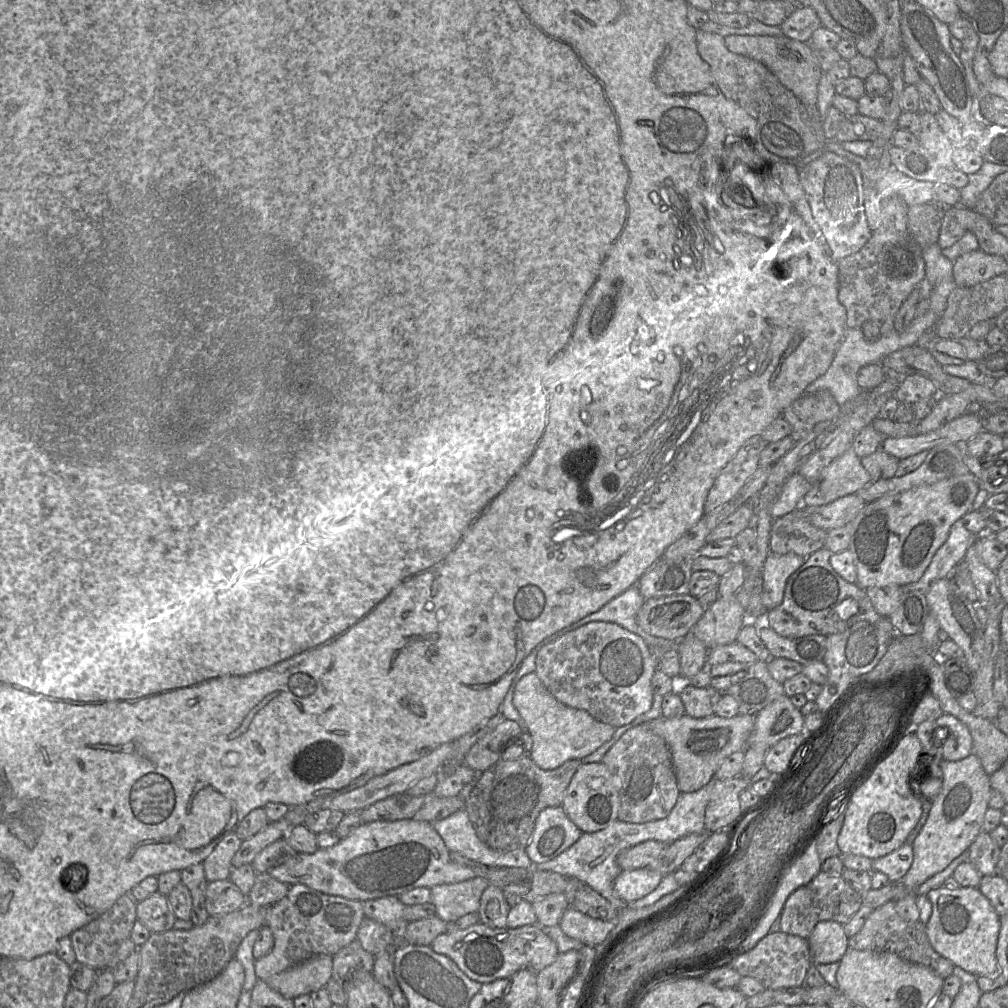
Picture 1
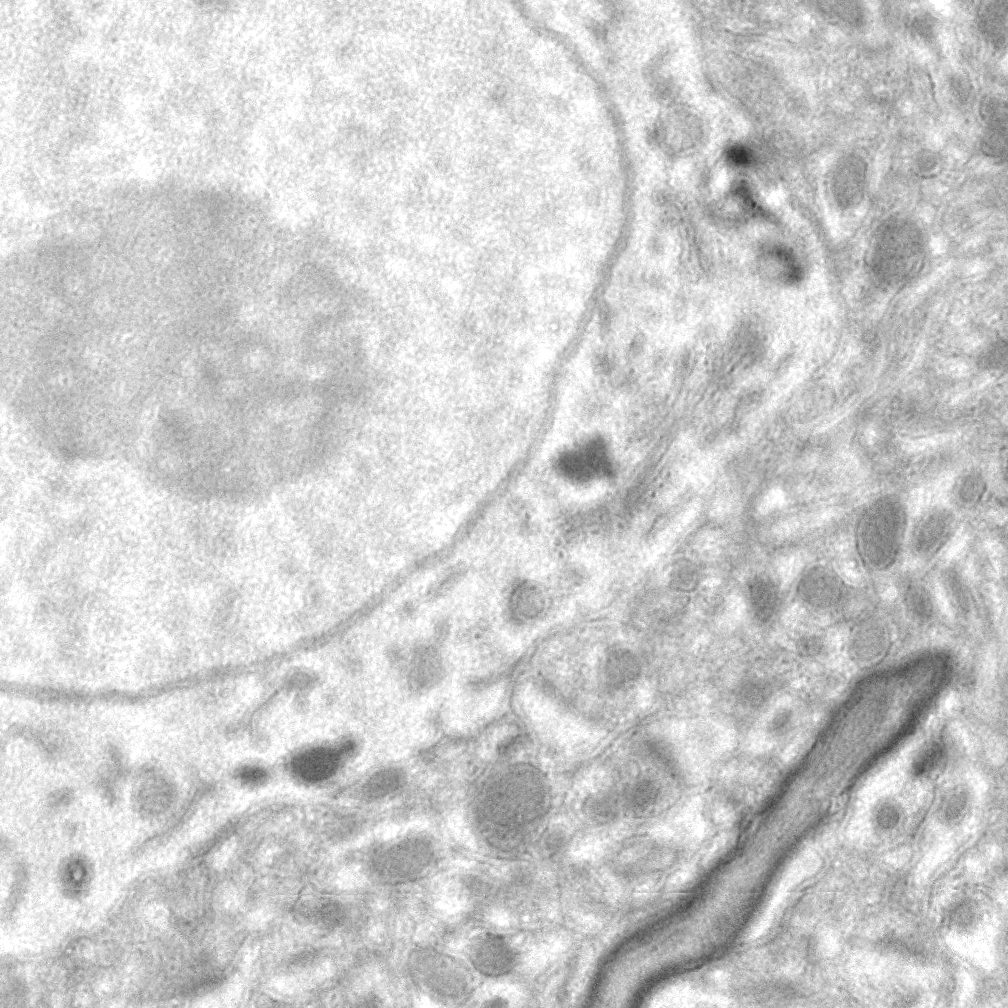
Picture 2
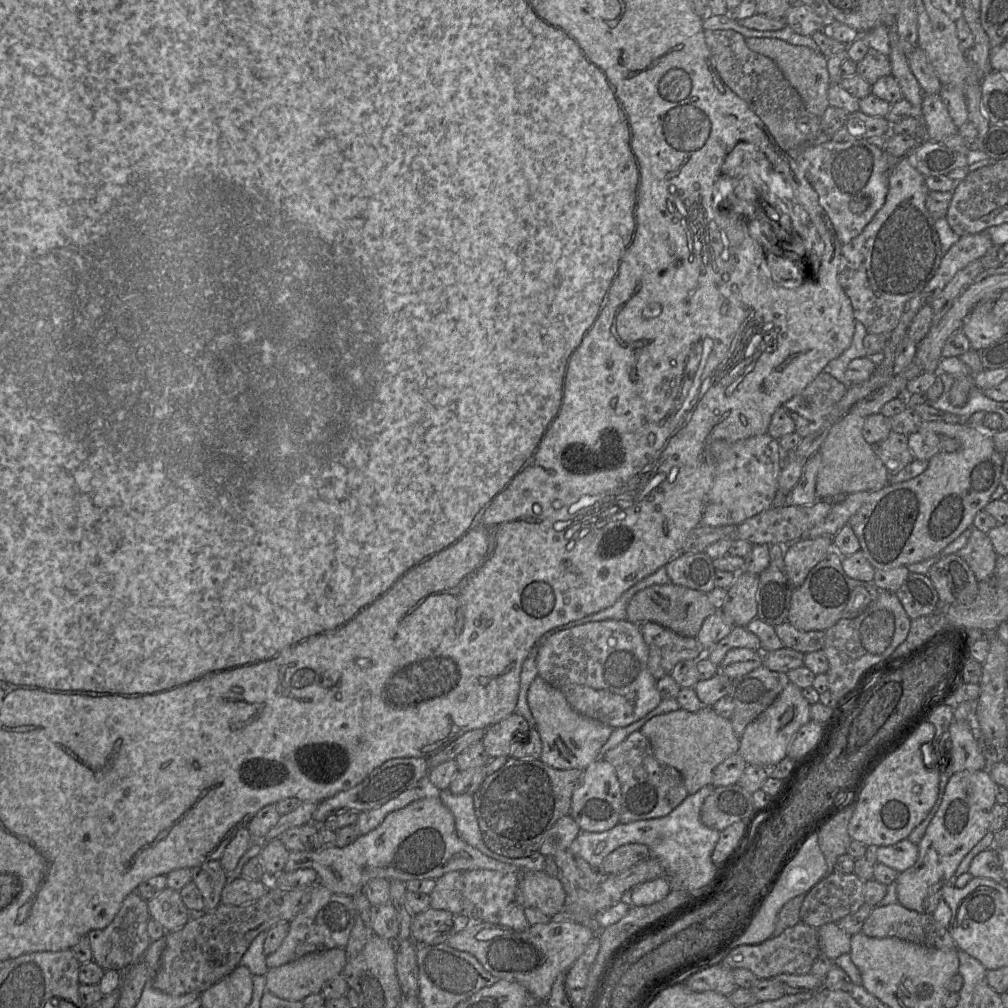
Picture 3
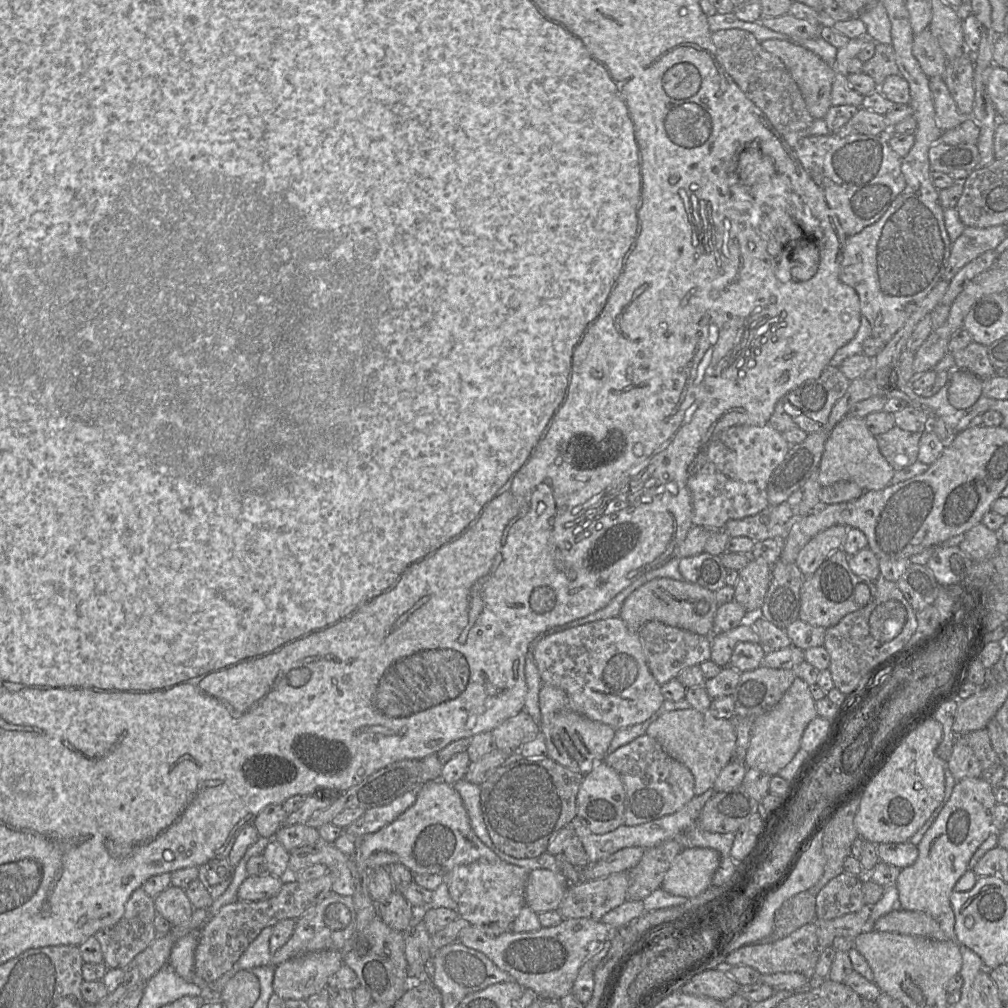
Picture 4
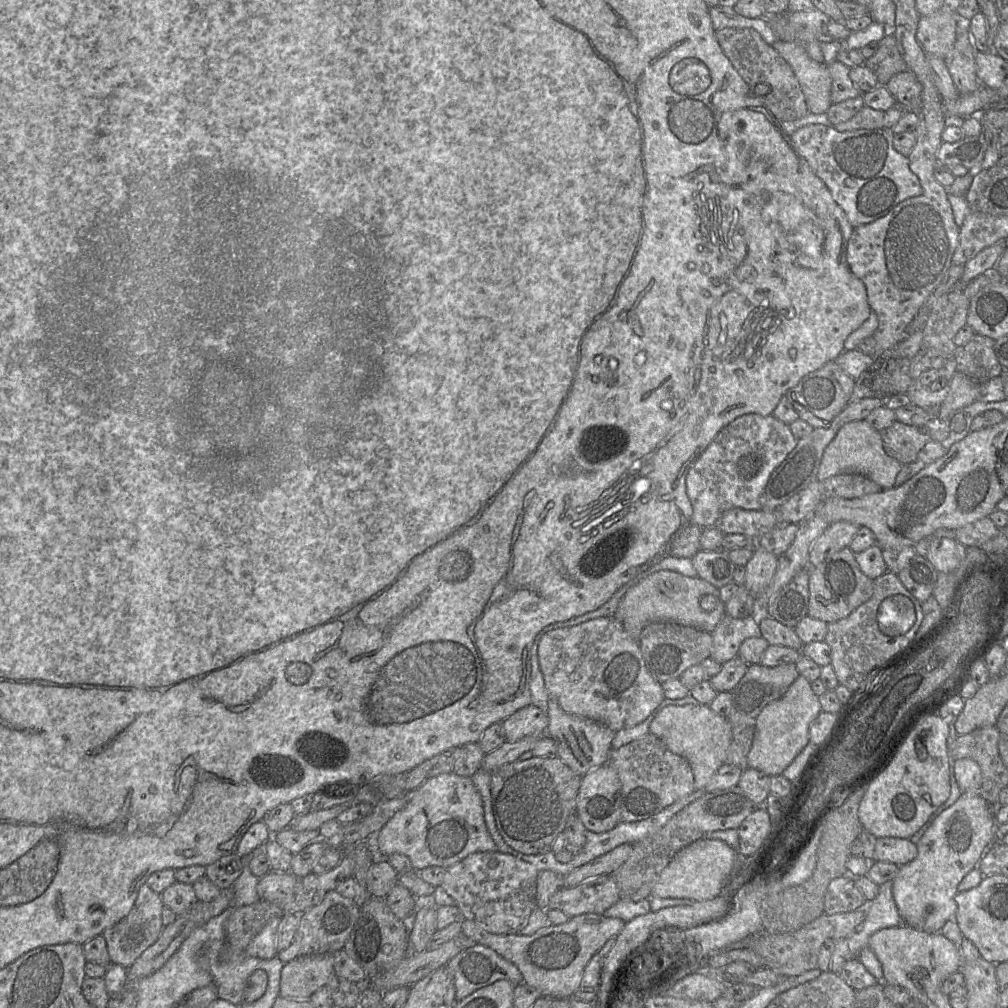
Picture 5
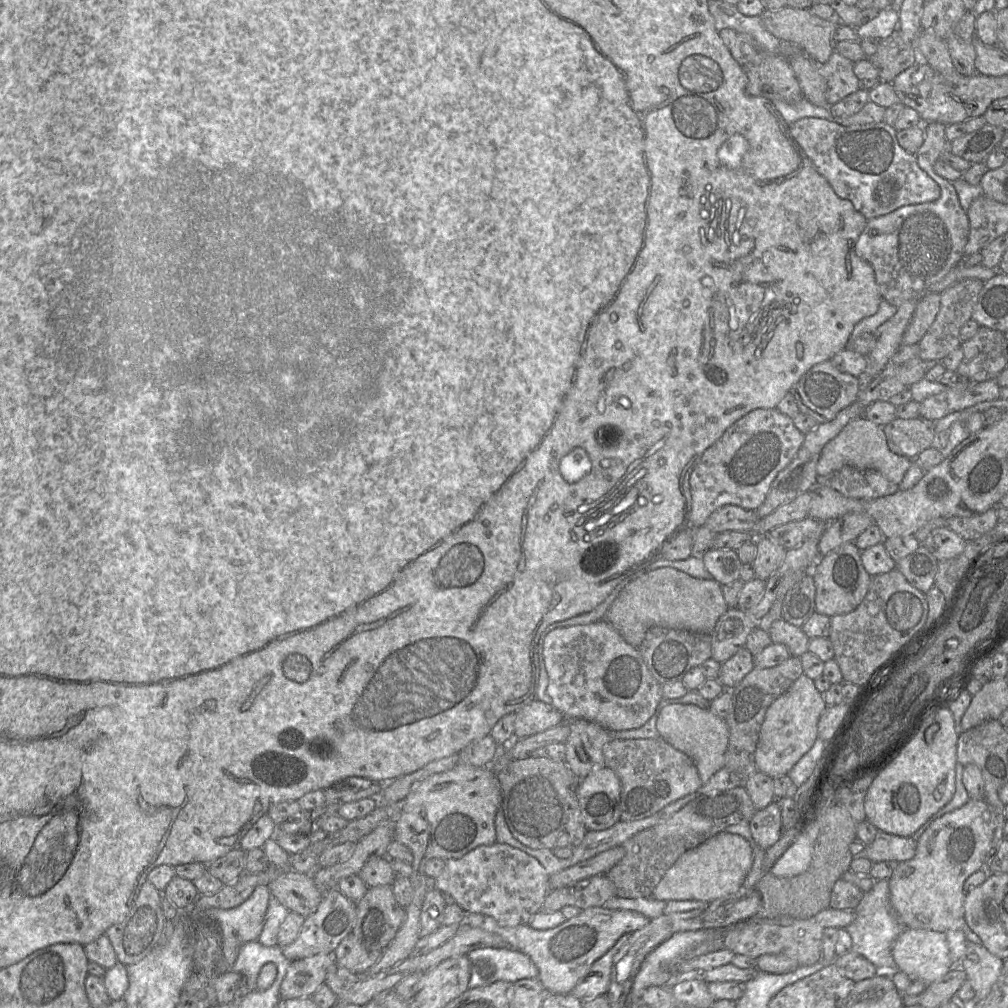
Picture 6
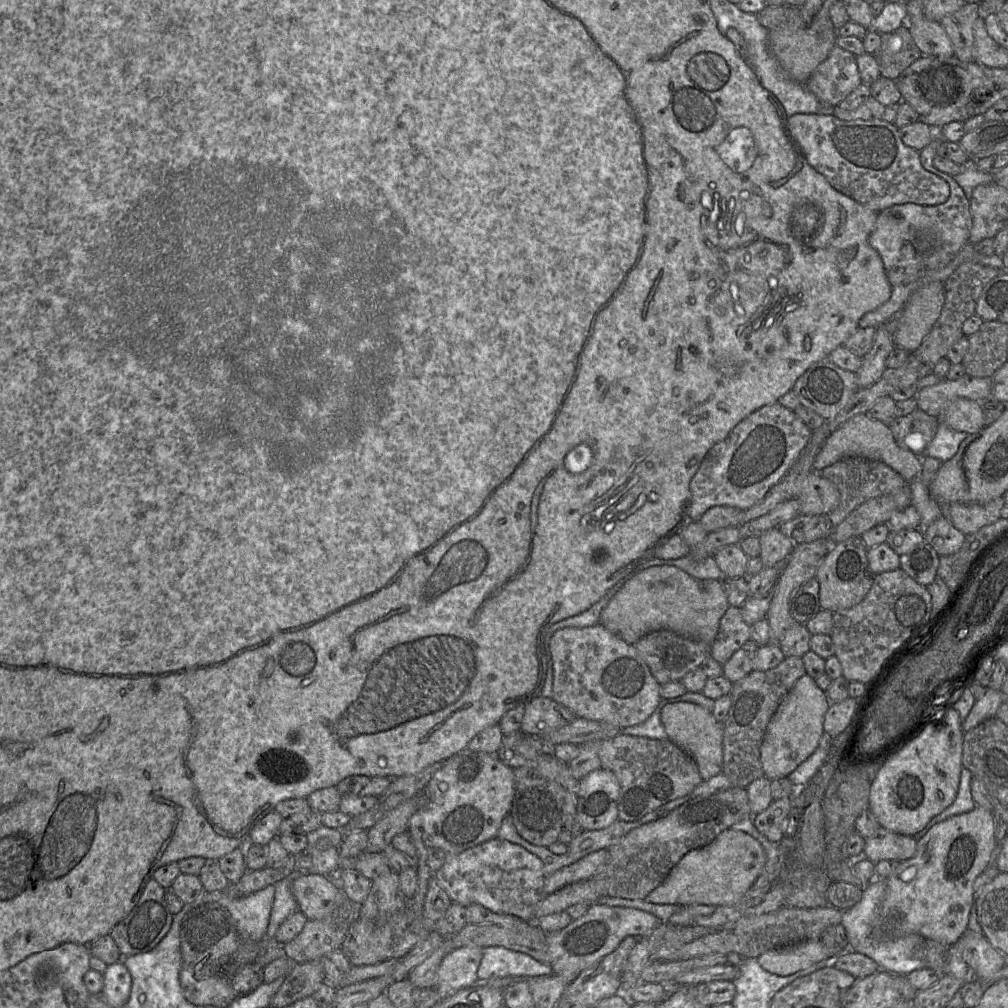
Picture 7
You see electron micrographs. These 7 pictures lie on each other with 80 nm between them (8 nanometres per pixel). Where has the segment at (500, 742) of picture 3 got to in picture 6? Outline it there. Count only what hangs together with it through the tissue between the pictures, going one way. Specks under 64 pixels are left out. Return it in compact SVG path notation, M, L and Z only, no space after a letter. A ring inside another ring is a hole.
M537 699L516 712L514 738L521 739L565 722L565 716L552 705Z

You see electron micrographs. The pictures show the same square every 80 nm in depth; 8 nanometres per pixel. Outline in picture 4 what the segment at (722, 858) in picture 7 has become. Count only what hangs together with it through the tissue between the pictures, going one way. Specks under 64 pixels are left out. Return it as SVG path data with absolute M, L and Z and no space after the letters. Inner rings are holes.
M685 848L672 861L661 888L688 899L706 891L719 866L719 854L711 848Z

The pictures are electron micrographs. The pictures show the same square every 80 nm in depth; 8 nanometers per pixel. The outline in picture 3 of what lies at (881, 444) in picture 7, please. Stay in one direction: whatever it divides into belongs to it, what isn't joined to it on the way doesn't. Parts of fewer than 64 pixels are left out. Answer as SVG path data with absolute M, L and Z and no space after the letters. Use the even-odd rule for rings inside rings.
M848 412L830 429L819 448L822 464L816 481L818 500L829 500L837 495L851 495L856 492L877 492L888 485L889 474L875 453L875 447L865 441L862 435L865 418Z

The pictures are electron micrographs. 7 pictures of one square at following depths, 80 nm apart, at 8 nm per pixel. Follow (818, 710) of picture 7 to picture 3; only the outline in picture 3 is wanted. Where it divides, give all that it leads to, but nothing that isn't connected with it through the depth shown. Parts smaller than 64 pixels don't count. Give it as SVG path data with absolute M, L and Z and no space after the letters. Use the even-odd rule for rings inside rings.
M789 682L774 702L746 726L736 753L747 764L763 768L777 764L786 757L788 746L798 729L810 721L810 706L802 696L802 689Z

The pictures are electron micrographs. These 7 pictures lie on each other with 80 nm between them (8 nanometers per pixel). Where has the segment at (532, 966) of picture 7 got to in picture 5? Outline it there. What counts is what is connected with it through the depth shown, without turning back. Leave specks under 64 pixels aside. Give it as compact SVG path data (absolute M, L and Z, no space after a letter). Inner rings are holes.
M481 944L459 952L445 967L453 978L455 1001L498 980L508 980L514 985L523 982L520 970L512 962Z

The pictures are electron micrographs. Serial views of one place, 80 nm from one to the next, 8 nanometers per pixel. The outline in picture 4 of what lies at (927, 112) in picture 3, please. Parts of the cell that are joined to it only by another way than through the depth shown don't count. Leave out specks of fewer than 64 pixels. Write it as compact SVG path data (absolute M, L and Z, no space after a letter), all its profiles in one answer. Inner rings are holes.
M943 76L930 78L930 91L935 109L937 126L942 132L960 127L964 117L959 113Z

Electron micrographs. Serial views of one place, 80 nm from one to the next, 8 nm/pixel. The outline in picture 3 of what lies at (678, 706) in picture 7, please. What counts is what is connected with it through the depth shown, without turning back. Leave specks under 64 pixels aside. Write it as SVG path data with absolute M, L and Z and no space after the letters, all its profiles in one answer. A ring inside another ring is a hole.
M712 707L696 712L678 709L663 713L649 719L640 731L650 741L655 758L679 771L688 794L712 783L715 768L740 746L731 721L719 716Z

